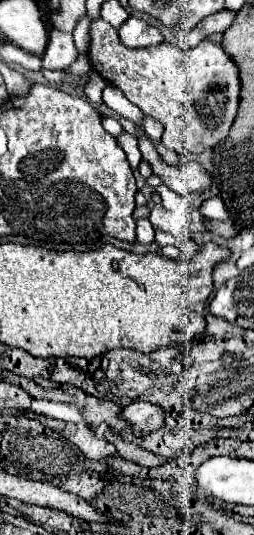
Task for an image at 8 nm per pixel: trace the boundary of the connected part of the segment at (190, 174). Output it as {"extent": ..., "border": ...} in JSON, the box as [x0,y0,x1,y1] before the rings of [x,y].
{"extent":[137,133,214,196],"border":[[[141,133],[137,136],[142,158],[152,166],[154,174],[162,176],[162,180],[168,188],[172,188],[174,192],[178,192],[182,196],[188,196],[192,192],[204,192],[204,190],[212,188],[214,182],[202,164],[186,162],[186,164],[180,164],[178,168],[168,166],[166,162],[162,162],[162,158],[156,152],[156,148],[152,146],[152,142],[142,135],[144,134]]]}

